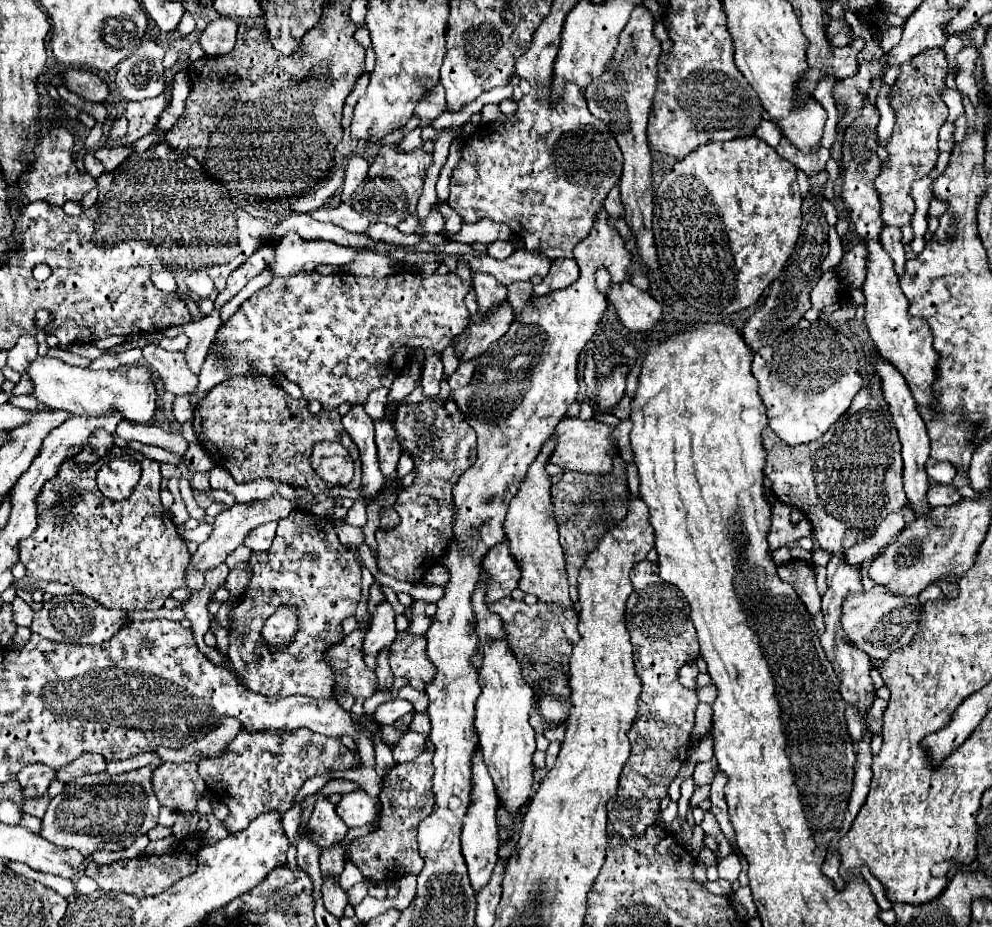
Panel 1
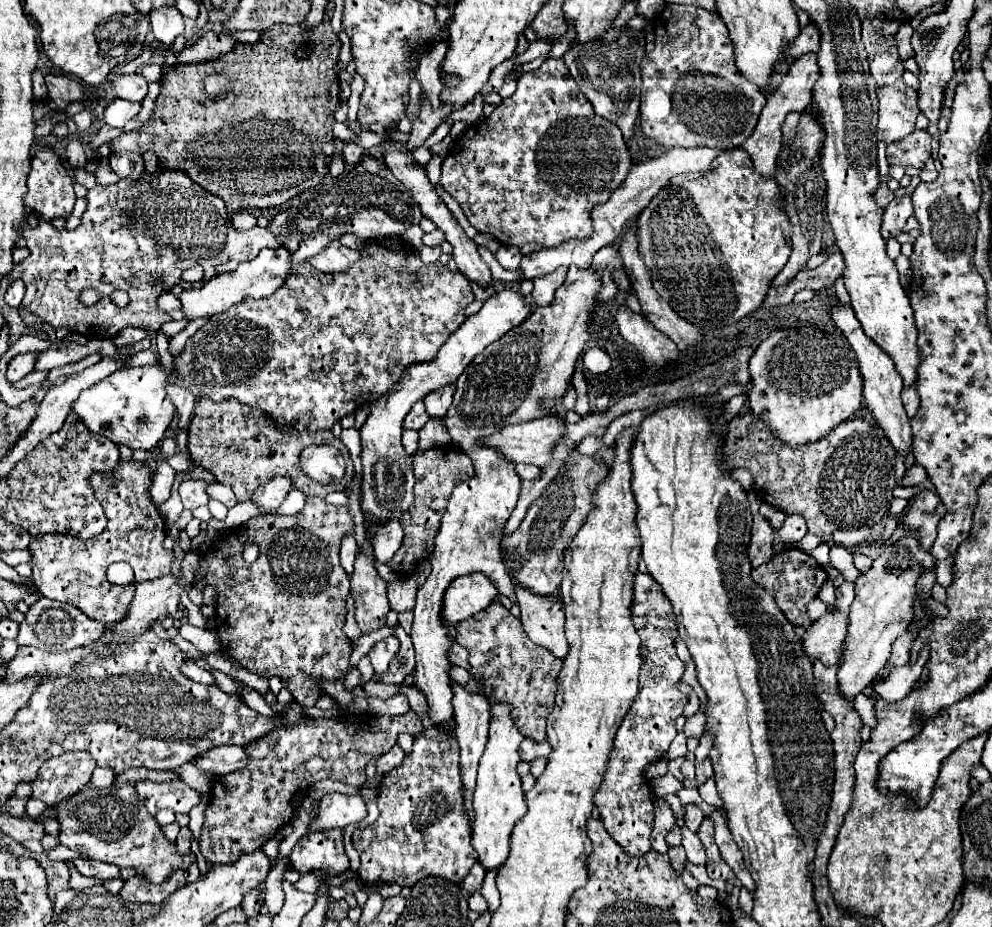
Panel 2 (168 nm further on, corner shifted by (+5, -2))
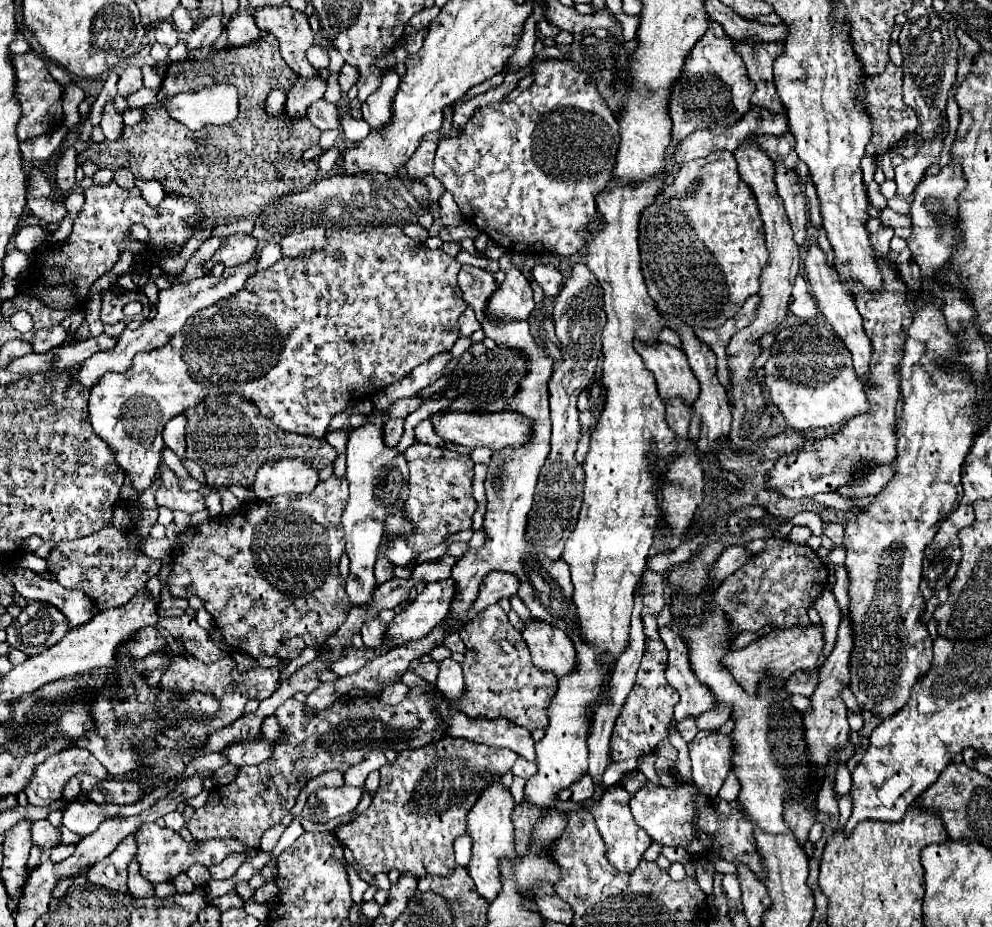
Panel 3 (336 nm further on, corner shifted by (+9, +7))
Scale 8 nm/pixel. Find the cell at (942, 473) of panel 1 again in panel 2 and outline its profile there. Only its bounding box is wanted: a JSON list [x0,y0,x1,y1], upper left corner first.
[903,463,929,487]

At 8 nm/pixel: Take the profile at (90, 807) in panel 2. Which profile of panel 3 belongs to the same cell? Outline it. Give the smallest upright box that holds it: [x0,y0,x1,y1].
[137,824,255,884]

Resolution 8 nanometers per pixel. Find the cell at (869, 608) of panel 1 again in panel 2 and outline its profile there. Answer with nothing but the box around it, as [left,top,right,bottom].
[803,583,855,667]

